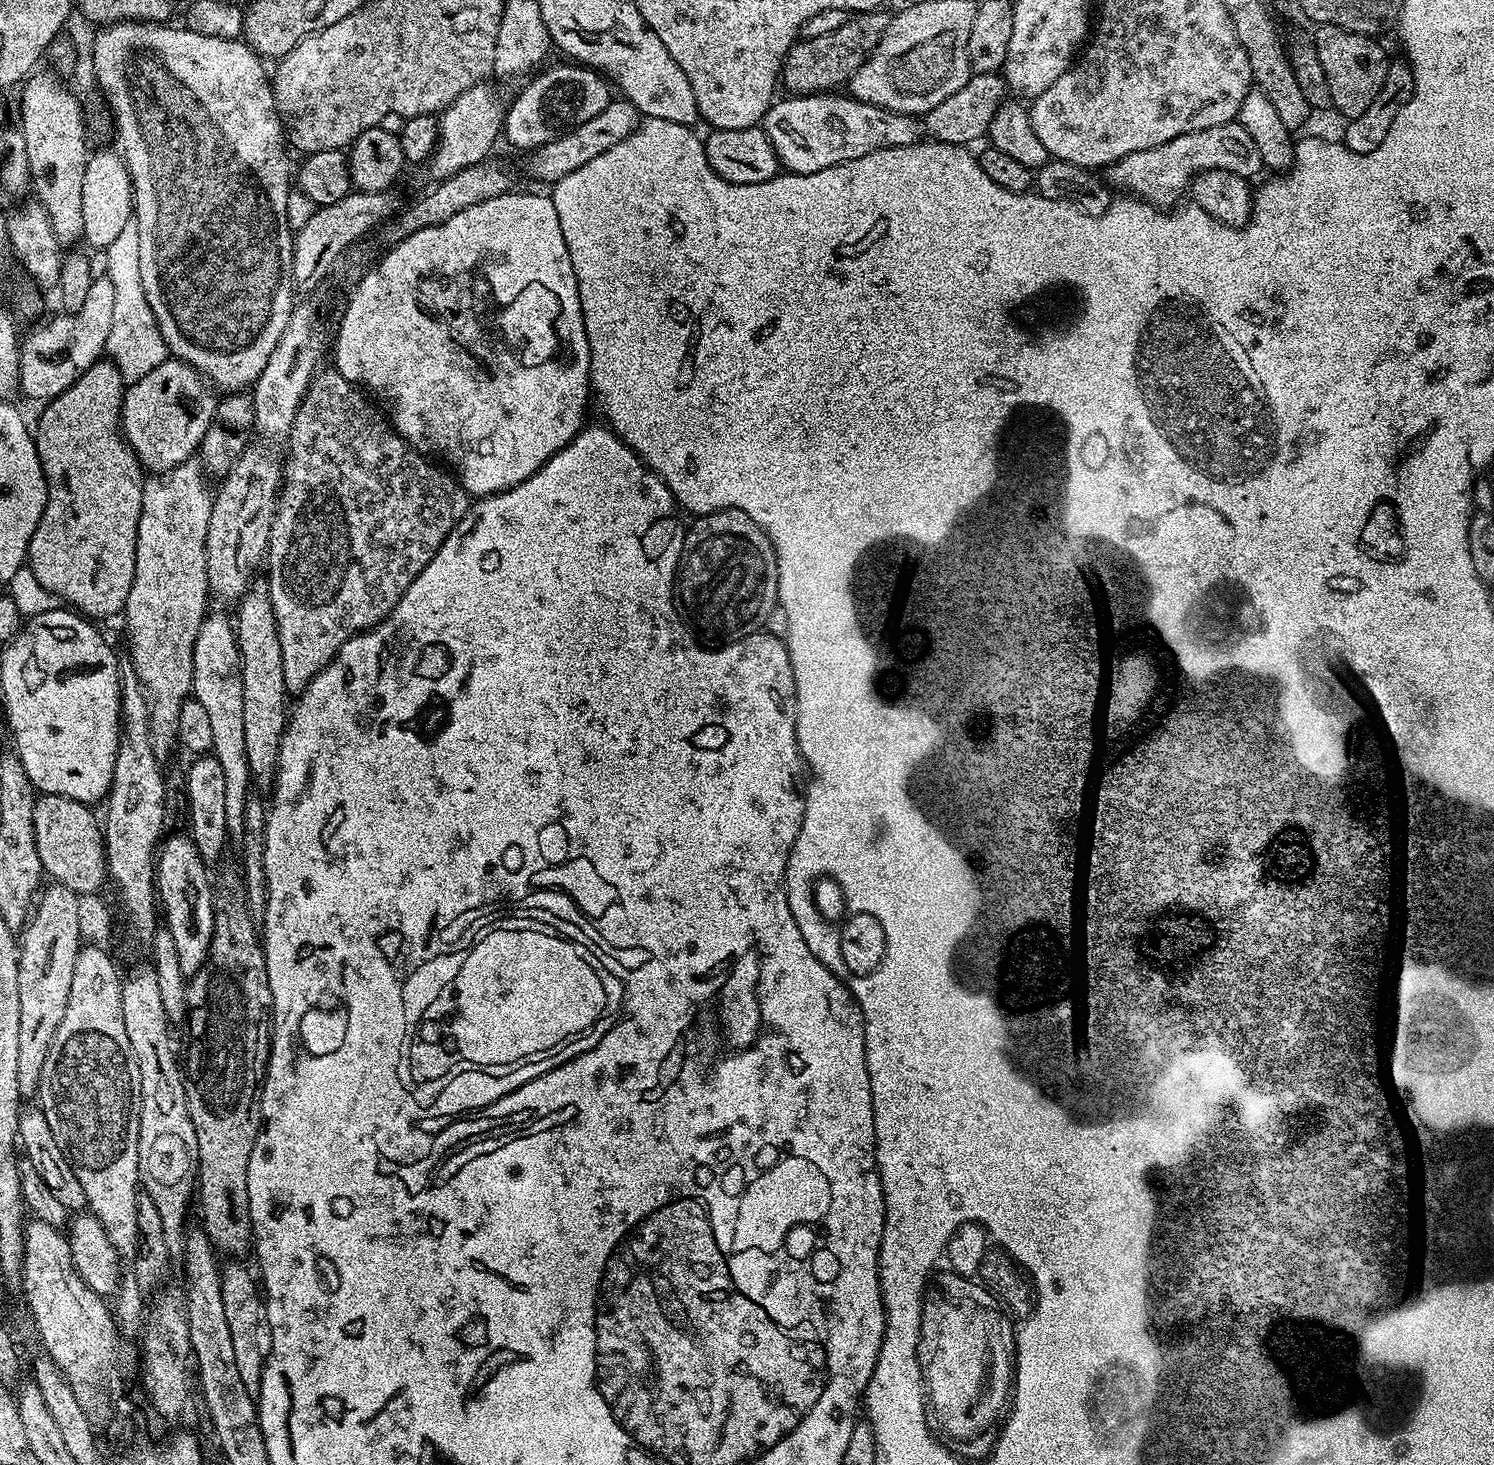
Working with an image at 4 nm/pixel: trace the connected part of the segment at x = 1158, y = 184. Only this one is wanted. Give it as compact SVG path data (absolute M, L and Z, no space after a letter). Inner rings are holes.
M1233 122L1210 126L1206 130L1194 130L1190 134L1178 134L1178 138L1162 142L1162 146L1150 146L1150 150L1126 154L1126 158L1108 165L1106 180L1113 189L1121 188L1124 191L1121 193L1129 197L1157 206L1176 206L1181 203L1180 195L1189 191L1192 177L1198 172L1230 170L1230 174L1253 178L1263 168L1264 163L1258 154L1258 146L1254 146L1254 138L1246 134L1239 122Z

